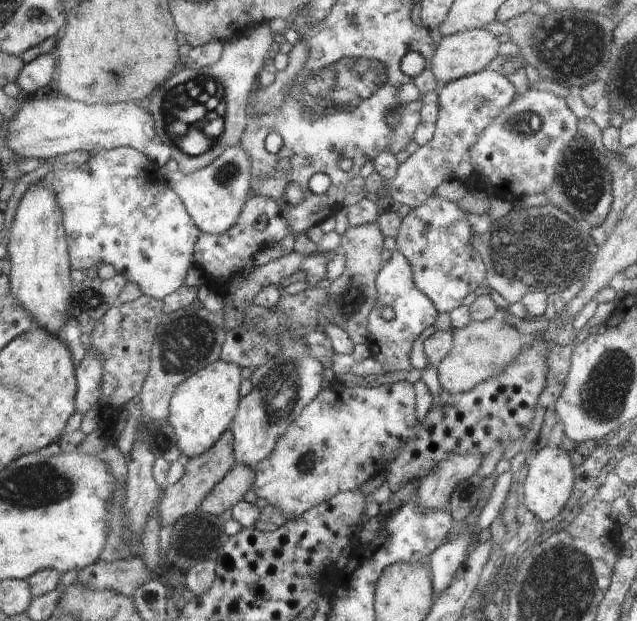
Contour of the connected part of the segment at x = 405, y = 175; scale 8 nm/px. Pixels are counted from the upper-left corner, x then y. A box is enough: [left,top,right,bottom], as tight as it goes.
[382,69,516,209]

